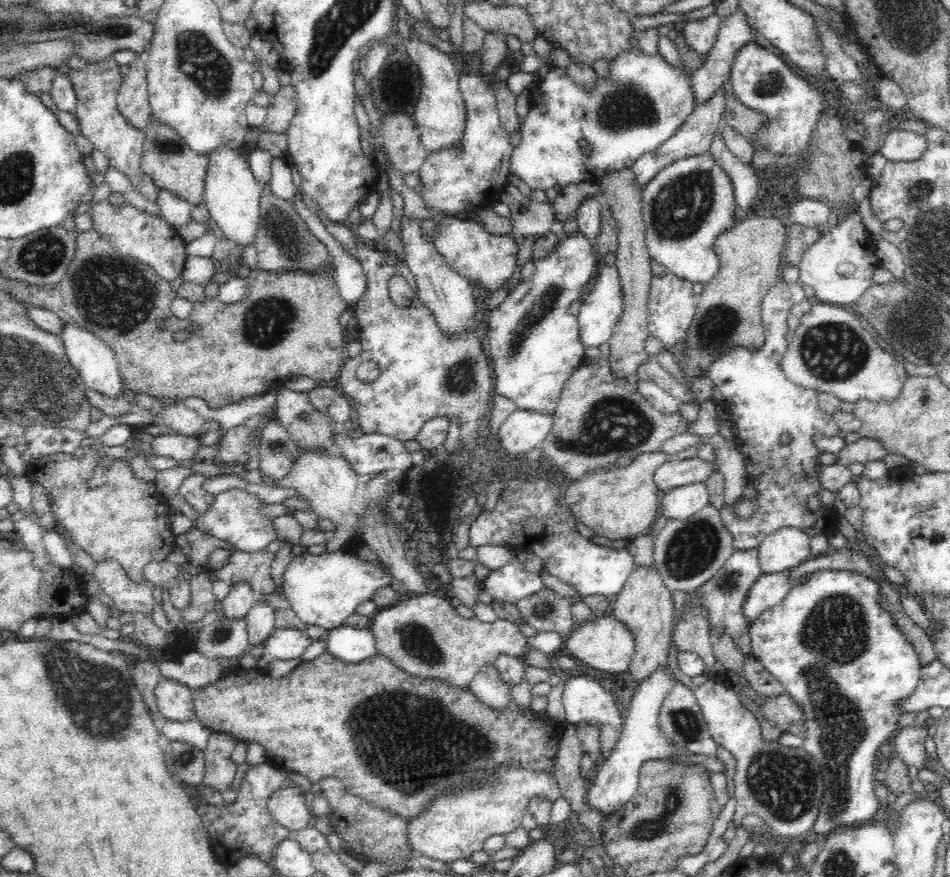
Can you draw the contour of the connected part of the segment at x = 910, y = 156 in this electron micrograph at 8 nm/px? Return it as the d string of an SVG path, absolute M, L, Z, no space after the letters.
M897 129L880 141L879 152L888 161L918 160L927 148L927 138L915 132Z

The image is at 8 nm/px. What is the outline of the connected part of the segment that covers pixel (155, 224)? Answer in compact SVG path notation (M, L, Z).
M108 200L96 203L89 208L92 217L92 226L96 232L110 237L111 246L117 253L132 257L152 268L158 278L172 282L184 270L187 253L185 242L180 233L172 228L162 216L151 212L144 212L126 202L119 207L112 205Z

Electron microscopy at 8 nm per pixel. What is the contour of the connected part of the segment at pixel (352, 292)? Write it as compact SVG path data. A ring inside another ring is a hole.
M296 200L293 206L307 220L309 231L328 247L335 266L335 281L339 295L344 303L354 306L363 297L367 287L362 265L326 230L318 214L307 212L306 205L299 200Z

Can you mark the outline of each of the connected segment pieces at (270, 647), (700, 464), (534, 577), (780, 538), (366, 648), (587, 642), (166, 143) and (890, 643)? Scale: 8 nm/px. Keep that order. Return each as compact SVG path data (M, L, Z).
M275 628L262 644L270 658L292 660L300 657L312 642L313 640L306 632L295 628Z
M690 458L661 464L653 474L656 486L664 491L674 485L688 484L690 481L706 481L714 470L719 470L715 461Z
M512 557L502 568L490 570L484 586L493 600L504 603L515 603L546 588L539 573L528 572L517 557Z
M780 528L757 546L760 570L772 574L794 569L809 559L811 539L797 528Z
M342 624L330 629L325 639L325 650L340 660L360 661L377 654L376 639L368 625L359 628Z
M613 614L598 618L591 617L586 622L576 625L576 628L568 634L566 648L572 656L580 658L592 668L604 672L628 672L628 664L633 656L632 631L629 631L628 627L618 621Z
M151 116L144 131L144 148L141 149L141 167L148 173L159 189L169 190L193 206L204 201L205 176L209 157L192 150L188 143L163 121Z
M832 569L831 571L818 571L807 575L804 584L796 582L792 585L791 591L784 597L776 606L764 610L760 613L760 616L751 622L751 630L749 632L752 639L752 654L758 659L765 667L766 670L782 684L785 688L785 692L792 697L793 702L796 702L797 706L800 706L801 718L806 716L806 740L801 746L806 752L809 752L820 765L824 783L825 792L824 797L821 798L820 813L817 814L817 820L814 821L812 831L817 836L823 837L834 830L840 830L843 828L863 827L864 824L871 823L878 816L882 809L882 802L878 801L875 796L875 788L877 781L874 777L874 766L872 766L872 760L874 760L874 754L879 752L880 746L886 742L888 736L896 734L894 730L898 730L896 726L896 702L898 702L898 711L900 711L900 702L910 696L918 686L921 668L923 667L918 659L916 651L912 643L906 640L905 635L898 629L896 622L892 619L892 615L886 610L880 608L878 604L878 584L874 582L876 578L870 578L870 575L860 574L859 571L852 569Z

